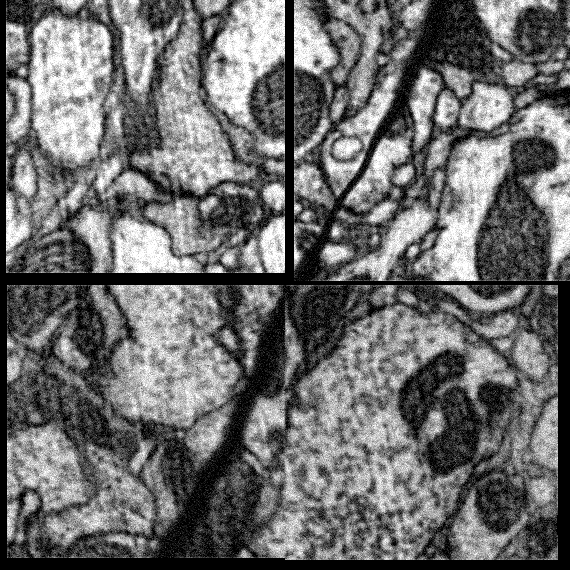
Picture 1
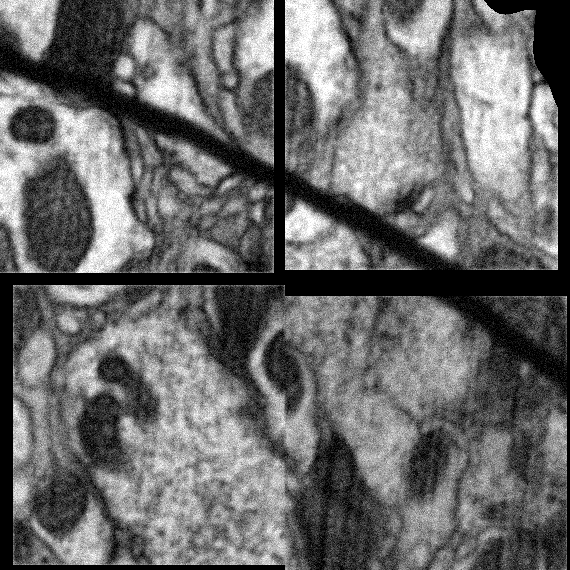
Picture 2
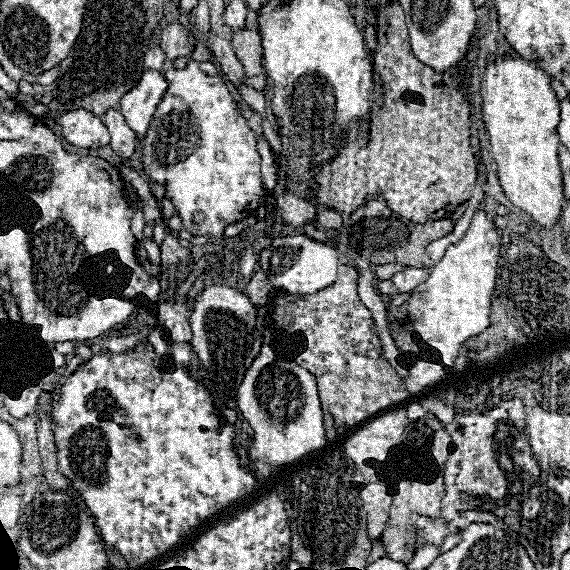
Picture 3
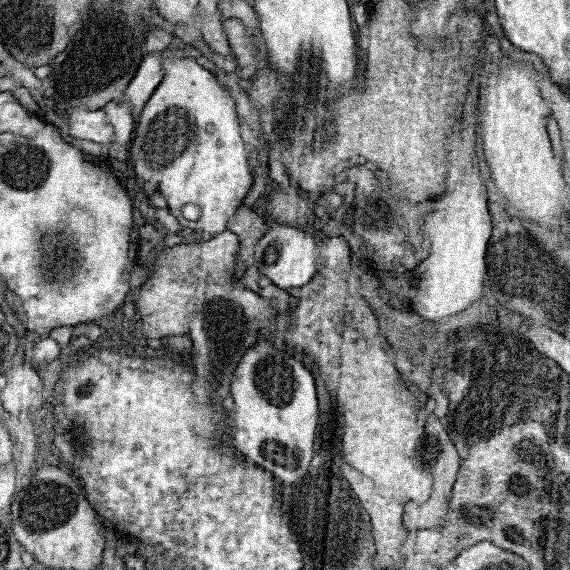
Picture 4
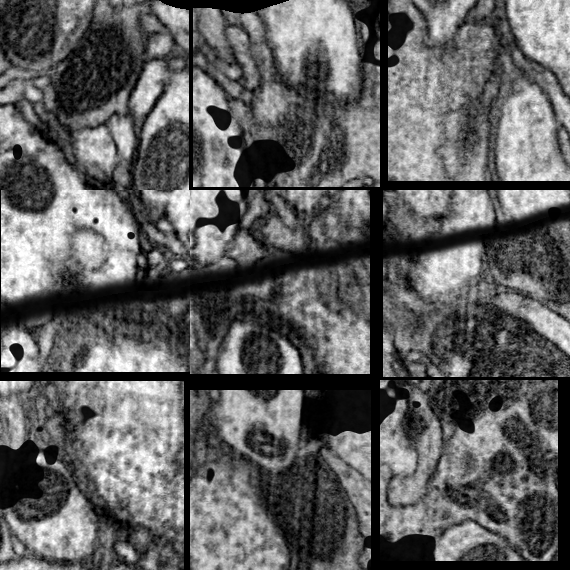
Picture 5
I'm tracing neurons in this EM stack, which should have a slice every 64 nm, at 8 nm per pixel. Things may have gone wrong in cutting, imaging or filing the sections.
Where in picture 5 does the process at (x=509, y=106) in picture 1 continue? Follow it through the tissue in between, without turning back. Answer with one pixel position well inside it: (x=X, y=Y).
(x=98, y=147)

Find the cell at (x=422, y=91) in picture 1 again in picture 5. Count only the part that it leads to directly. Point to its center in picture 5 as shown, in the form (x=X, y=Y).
(x=155, y=74)

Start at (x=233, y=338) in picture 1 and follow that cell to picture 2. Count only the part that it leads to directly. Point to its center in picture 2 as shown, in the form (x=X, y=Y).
(x=388, y=326)

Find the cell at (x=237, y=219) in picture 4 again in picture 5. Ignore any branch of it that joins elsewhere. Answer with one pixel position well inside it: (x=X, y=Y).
(x=245, y=250)

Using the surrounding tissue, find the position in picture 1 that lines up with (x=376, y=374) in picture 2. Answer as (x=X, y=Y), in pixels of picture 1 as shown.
(x=230, y=381)

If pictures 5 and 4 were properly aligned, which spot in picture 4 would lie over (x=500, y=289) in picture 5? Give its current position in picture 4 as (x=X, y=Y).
(x=501, y=311)

